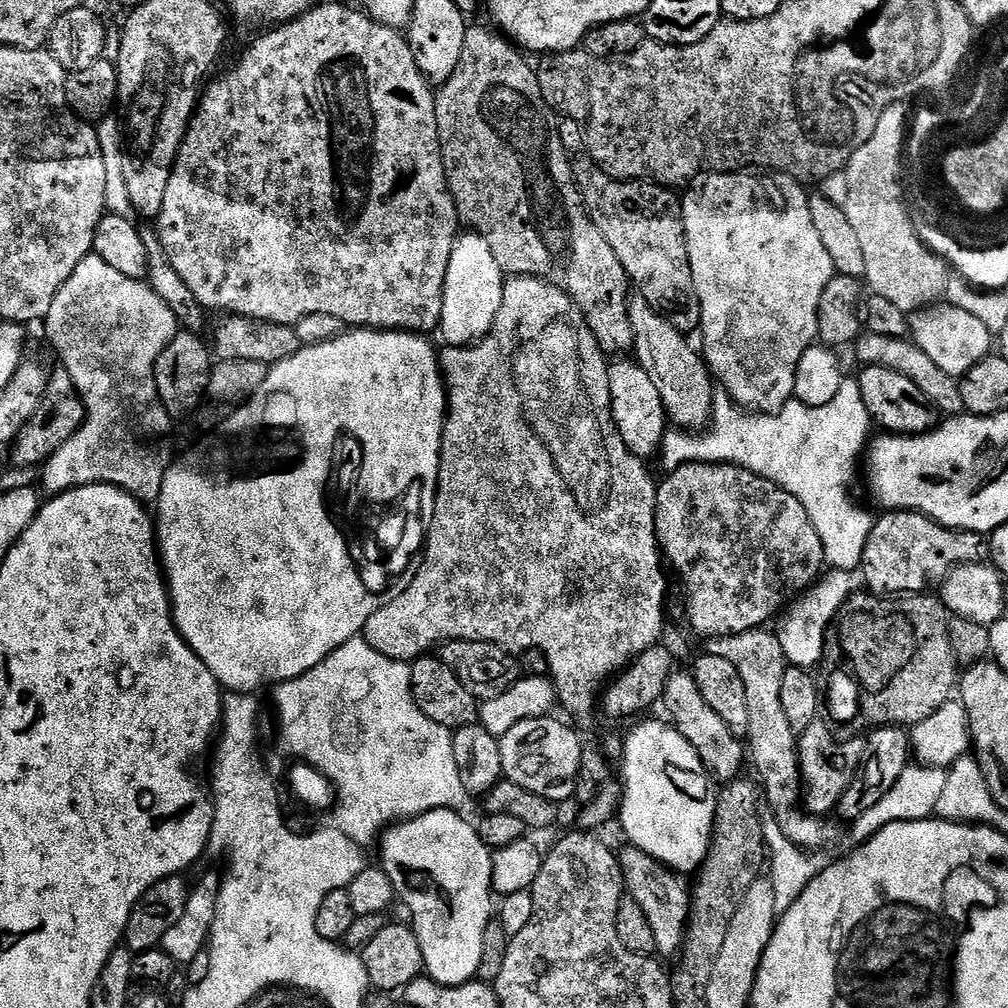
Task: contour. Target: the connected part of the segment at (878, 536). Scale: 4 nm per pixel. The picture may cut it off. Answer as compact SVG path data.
M888 510L883 513L884 517L877 519L873 523L872 529L870 530L870 538L866 542L866 550L864 551L864 557L860 563L862 573L864 572L864 584L863 587L867 589L873 596L887 596L889 598L899 597L901 594L924 594L929 591L928 588L939 585L948 577L949 572L956 571L957 568L963 568L970 564L982 564L989 559L990 553L988 550L988 540L985 539L981 533L978 532L961 532L959 528L944 528L936 520L932 520L929 516L923 516L921 512L897 512L895 510Z

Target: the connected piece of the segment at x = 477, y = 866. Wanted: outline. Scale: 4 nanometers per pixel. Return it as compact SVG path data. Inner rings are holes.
M439 808L423 812L410 820L391 825L378 841L379 867L390 878L392 891L408 907L412 915L410 927L416 933L418 946L422 946L424 972L439 984L458 986L475 981L479 962L484 952L484 938L488 923L494 920L494 891L492 888L492 853L480 840L475 823L460 817L459 811Z

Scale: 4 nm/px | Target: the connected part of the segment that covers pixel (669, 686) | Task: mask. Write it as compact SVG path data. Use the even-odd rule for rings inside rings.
M676 670L669 676L664 687L662 708L668 711L667 719L671 727L676 728L678 734L682 734L686 742L690 742L690 746L694 746L702 766L717 785L726 785L743 773L740 771L743 770L744 764L746 768L746 748L741 737L735 736L726 726L726 722L722 722L722 718L714 714L714 710L710 710L706 698L702 698L698 691L698 682L694 682L691 671Z

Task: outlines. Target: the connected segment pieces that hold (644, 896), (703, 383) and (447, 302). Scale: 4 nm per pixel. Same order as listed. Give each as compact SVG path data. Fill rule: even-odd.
M628 844L624 849L619 849L618 863L629 899L637 902L650 923L657 955L663 959L677 957L683 949L684 932L691 908L689 889L686 886L684 888L679 881L681 879L671 869L660 865L644 851L639 851L632 845Z
M636 298L629 303L628 317L632 327L634 360L654 382L667 419L680 430L700 430L712 419L714 377L704 357L688 345L689 337L674 330L646 301Z
M468 230L457 235L449 265L446 266L442 294L438 332L444 335L443 343L454 348L466 348L479 342L494 326L494 318L498 318L505 283L506 273L500 269L498 262L494 262L494 254L490 254L490 246L479 232Z

